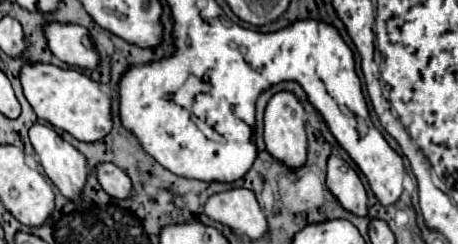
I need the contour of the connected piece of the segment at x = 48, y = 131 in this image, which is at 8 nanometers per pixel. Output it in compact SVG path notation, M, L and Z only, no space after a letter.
M33 125L29 129L31 145L45 169L45 175L69 201L81 201L87 183L89 165L83 153L63 141L51 127Z

